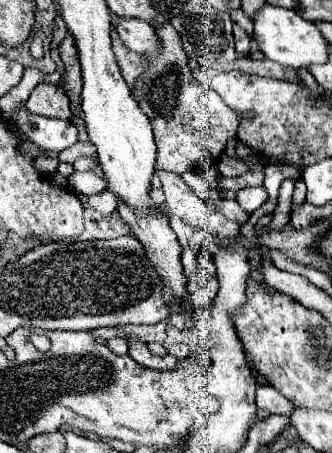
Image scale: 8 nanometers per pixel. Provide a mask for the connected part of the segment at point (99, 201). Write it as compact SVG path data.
M101 191L97 195L91 195L89 197L89 207L99 211L99 213L105 213L105 215L111 215L117 207L117 197L111 193L111 191Z

